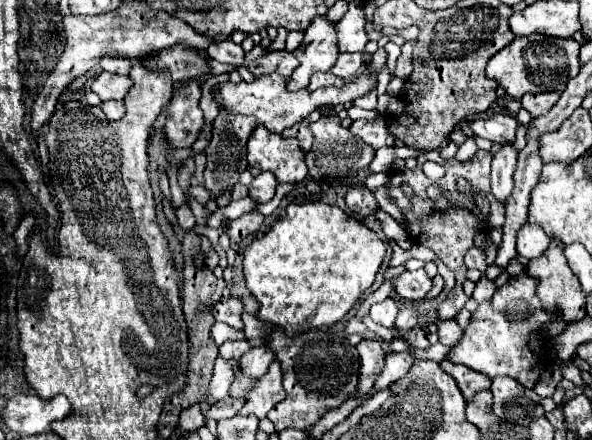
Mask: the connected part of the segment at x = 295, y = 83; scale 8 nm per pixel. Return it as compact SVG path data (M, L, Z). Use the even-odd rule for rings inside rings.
M324 16L314 18L304 34L306 38L302 40L302 46L292 52L300 60L300 66L288 78L286 90L290 92L306 88L314 72L328 72L338 56L334 24L328 22Z

